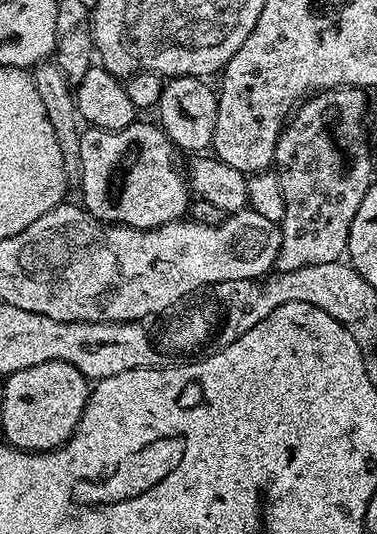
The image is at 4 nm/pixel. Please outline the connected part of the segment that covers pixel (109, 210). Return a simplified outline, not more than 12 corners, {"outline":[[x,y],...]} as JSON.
{"outline":[[163,128],[80,137],[82,206],[148,231],[189,188]]}

